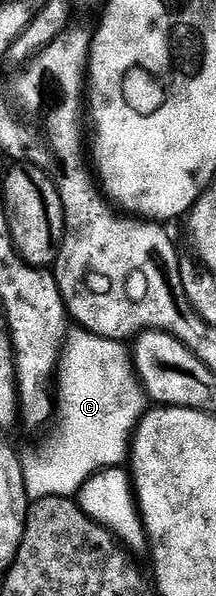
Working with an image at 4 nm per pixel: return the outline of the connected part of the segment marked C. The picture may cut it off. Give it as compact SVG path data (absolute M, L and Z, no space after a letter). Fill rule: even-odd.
M75 329L67 336L63 357L57 368L57 422L51 440L43 451L23 459L25 489L32 500L44 499L49 495L64 497L78 496L79 490L96 471L122 464L129 455L129 436L136 422L135 406L139 399L135 396L137 379L133 374L133 363L123 352L123 347L111 337L94 335L91 331Z

